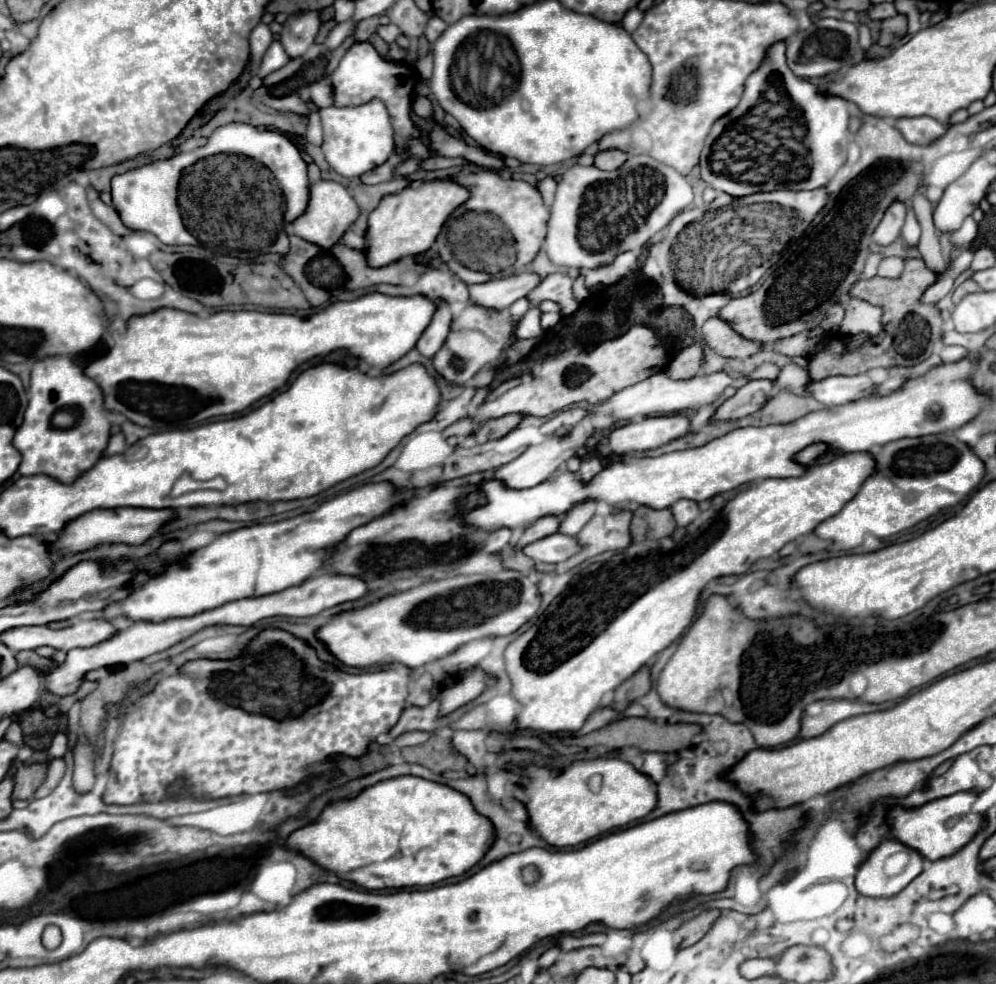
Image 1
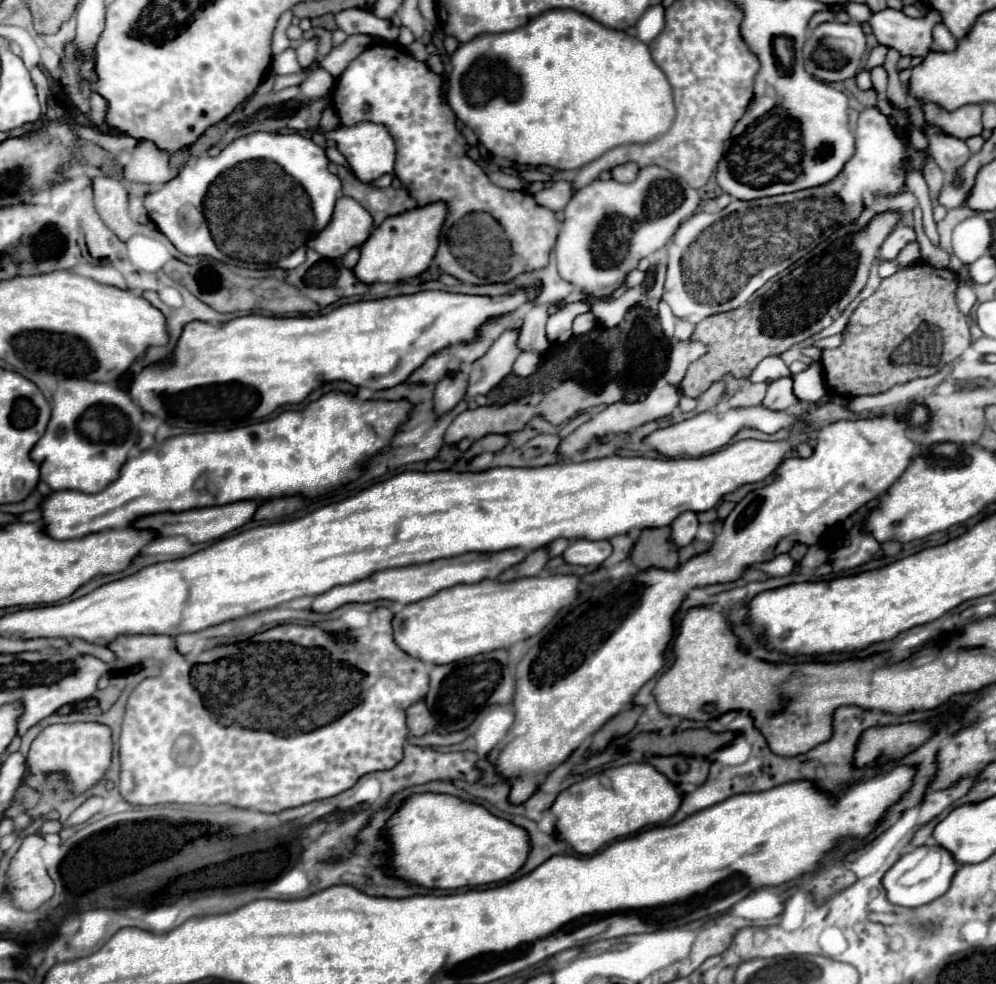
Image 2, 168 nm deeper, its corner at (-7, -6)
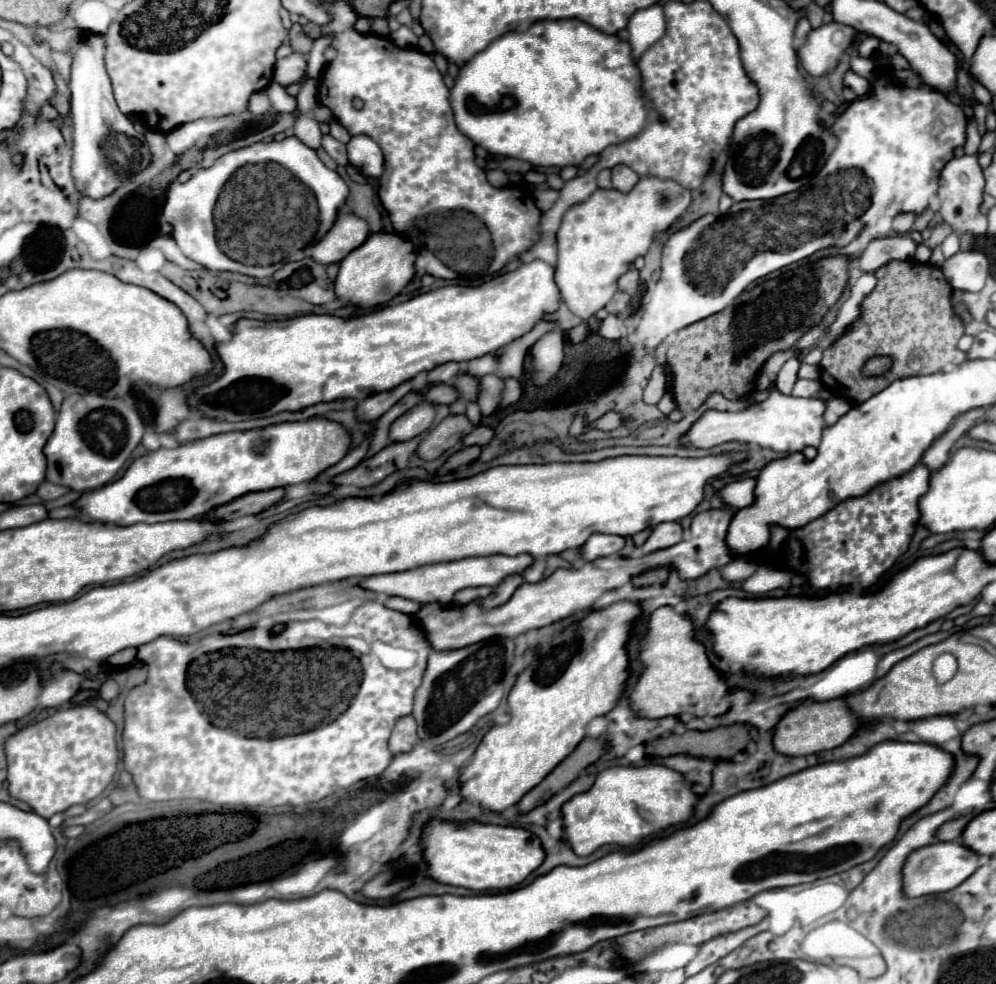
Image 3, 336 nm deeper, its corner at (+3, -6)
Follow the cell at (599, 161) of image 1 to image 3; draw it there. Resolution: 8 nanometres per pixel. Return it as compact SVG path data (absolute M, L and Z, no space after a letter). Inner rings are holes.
M624 164L612 168L612 184L620 192L630 192L636 186L638 180L640 180L640 176L632 168L628 168Z

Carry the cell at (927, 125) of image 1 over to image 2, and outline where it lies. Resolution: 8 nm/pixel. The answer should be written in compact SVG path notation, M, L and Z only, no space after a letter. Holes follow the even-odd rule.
M926 122L924 124L924 136L928 140L928 150L930 150L932 158L948 176L952 176L954 170L970 158L968 146L960 138L944 134L942 128L936 124Z

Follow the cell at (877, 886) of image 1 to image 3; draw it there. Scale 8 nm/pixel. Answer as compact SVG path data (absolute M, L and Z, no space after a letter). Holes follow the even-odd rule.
M936 842L936 844L930 844L926 848L920 848L908 856L908 862L904 866L904 892L910 898L924 896L924 894L948 892L948 890L960 886L966 878L970 878L976 872L978 860L980 860L980 856L960 842ZM928 858L932 858L934 862L928 870L922 870L920 866Z

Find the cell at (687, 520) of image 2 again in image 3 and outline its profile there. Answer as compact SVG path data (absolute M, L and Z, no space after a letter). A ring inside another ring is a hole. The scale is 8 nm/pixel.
M662 522L658 524L650 538L640 546L640 554L650 554L662 548L670 548L682 540L682 526L678 522Z

